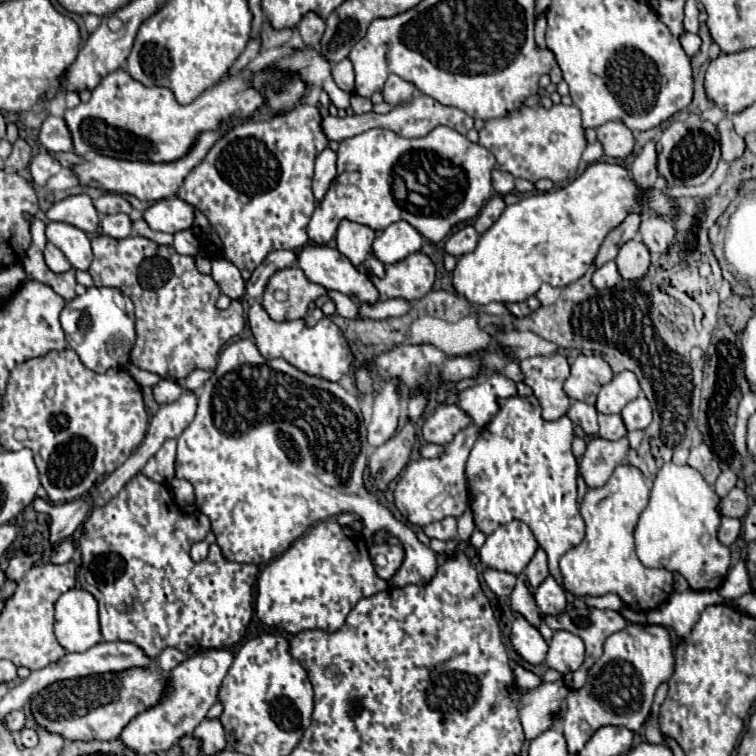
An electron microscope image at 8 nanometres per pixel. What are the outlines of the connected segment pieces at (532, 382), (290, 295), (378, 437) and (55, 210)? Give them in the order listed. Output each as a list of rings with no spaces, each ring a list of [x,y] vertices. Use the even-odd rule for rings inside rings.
[[[532,357],[520,361],[524,373],[524,383],[534,391],[536,399],[542,405],[542,417],[546,421],[556,421],[566,415],[570,401],[562,385],[570,375],[566,357]]]
[[[288,267],[270,277],[262,305],[274,321],[304,319],[308,305],[324,293],[326,289],[308,281],[298,267]]]
[[[390,379],[374,397],[374,413],[368,425],[368,443],[372,447],[380,447],[396,433],[398,413],[400,413],[400,399],[396,393],[396,379]]]
[[[84,193],[80,195],[72,195],[72,197],[66,197],[58,203],[54,203],[46,217],[50,221],[64,221],[64,223],[70,223],[86,233],[94,233],[100,225],[100,217],[98,217],[98,211],[92,203],[92,199]]]

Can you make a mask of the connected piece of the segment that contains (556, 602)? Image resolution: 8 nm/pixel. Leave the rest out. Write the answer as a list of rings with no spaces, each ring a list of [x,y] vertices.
[[[548,575],[536,589],[534,599],[544,615],[560,615],[566,607],[566,593],[564,589],[554,581],[552,575]]]

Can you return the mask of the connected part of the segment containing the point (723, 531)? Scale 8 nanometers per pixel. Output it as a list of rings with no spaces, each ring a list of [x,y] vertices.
[[[722,517],[720,519],[720,527],[718,527],[718,539],[724,545],[732,545],[736,541],[736,537],[740,535],[742,529],[742,521],[740,519],[730,519],[730,517]]]

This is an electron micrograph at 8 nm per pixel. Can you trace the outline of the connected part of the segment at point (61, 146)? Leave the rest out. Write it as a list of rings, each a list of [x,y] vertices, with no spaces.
[[[48,115],[40,127],[40,143],[44,149],[58,153],[58,151],[74,151],[70,131],[62,117]]]

